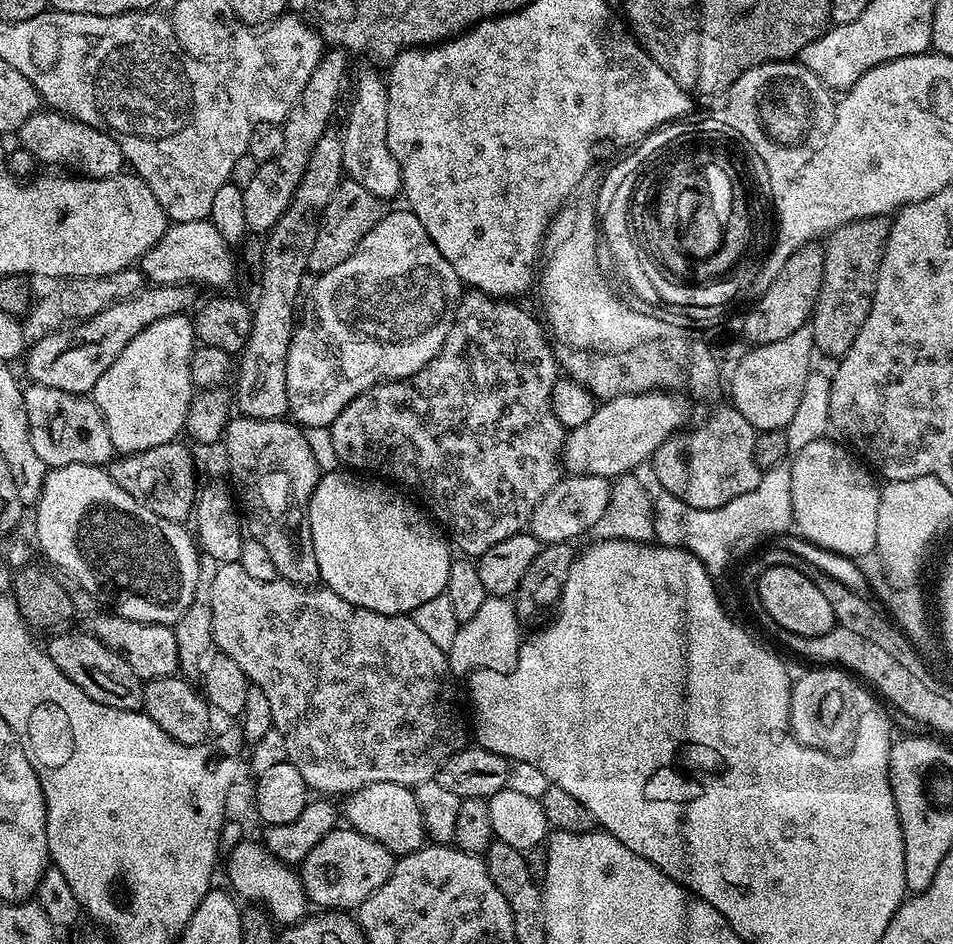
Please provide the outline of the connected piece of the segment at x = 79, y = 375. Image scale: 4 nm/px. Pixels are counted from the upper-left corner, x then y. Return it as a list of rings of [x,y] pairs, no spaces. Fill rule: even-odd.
[[[190,284],[148,286],[130,298],[117,300],[106,310],[91,316],[89,320],[81,320],[33,339],[23,357],[24,368],[29,376],[27,379],[33,384],[50,386],[54,390],[91,393],[102,374],[106,373],[110,364],[118,358],[118,354],[122,353],[123,348],[135,335],[140,334],[155,320],[188,310],[192,303],[197,303],[196,292],[197,289]]]

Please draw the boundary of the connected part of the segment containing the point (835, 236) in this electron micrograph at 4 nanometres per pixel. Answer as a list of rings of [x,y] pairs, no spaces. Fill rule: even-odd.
[[[887,215],[871,216],[838,226],[824,240],[822,286],[810,321],[812,343],[819,355],[821,352],[824,356],[843,358],[850,346],[854,346],[854,338],[858,338],[858,330],[862,330],[862,322],[866,322],[870,314],[876,275],[884,253],[884,243],[888,241],[889,227]]]

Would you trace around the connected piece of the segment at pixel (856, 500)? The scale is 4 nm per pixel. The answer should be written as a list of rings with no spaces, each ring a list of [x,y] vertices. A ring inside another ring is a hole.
[[[825,438],[795,449],[791,457],[794,528],[810,543],[839,555],[872,556],[876,552],[881,485],[876,484],[877,477],[843,443],[840,444]]]

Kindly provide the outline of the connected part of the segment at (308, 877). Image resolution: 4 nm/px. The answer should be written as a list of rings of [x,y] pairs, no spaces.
[[[337,826],[333,832],[326,834],[326,838],[322,838],[322,842],[318,842],[318,846],[314,846],[314,850],[310,850],[310,854],[306,854],[306,858],[298,865],[298,875],[304,887],[304,893],[308,895],[309,905],[315,906],[320,910],[356,910],[359,909],[362,902],[366,902],[366,898],[370,898],[370,894],[374,894],[374,890],[378,890],[378,886],[382,886],[382,882],[386,882],[386,878],[390,878],[393,863],[392,852],[386,850],[386,846],[374,842],[374,838],[366,838],[366,834],[355,832],[353,828],[347,826]]]

